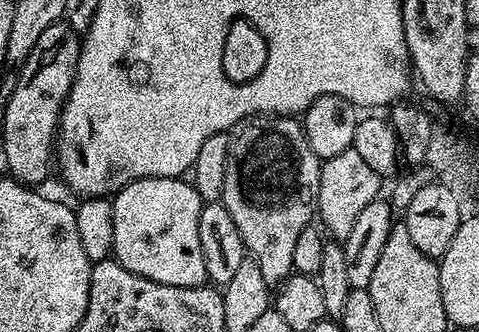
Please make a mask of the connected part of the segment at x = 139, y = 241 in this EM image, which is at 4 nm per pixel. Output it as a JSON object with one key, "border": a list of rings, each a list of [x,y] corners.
{"border":[[[140,178],[112,195],[115,244],[112,257],[123,268],[172,286],[203,286],[207,268],[199,244],[199,212],[203,205],[192,181],[180,178]]]}

